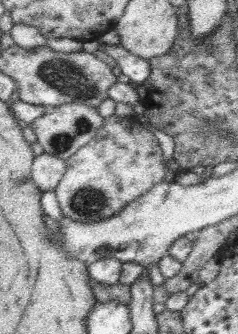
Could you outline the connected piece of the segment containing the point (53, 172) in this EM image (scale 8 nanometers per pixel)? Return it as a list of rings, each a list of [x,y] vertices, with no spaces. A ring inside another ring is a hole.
[[[43,152],[34,159],[32,165],[32,182],[34,182],[42,192],[53,191],[62,180],[66,172],[64,160]]]

